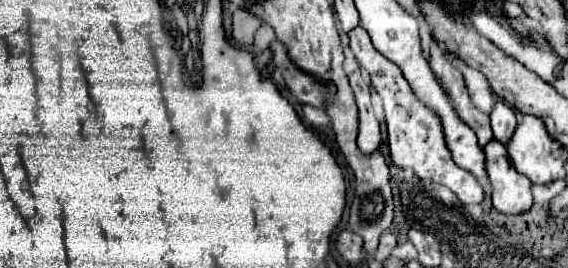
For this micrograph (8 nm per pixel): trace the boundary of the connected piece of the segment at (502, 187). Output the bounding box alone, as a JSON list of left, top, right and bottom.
[483,141,533,215]

